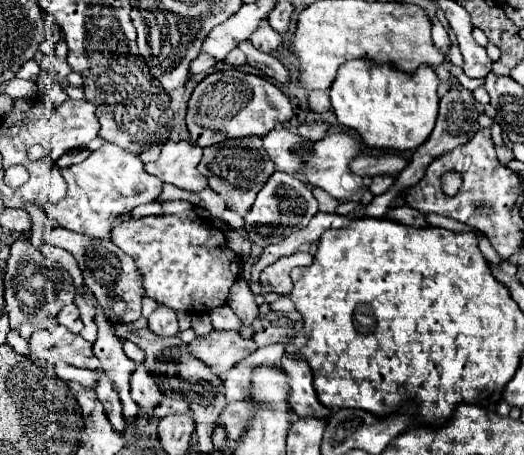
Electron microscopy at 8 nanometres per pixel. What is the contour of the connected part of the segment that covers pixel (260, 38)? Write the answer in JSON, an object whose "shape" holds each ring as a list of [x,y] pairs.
{"shape":[[[261,22],[259,30],[253,34],[253,46],[261,52],[267,52],[267,54],[275,54],[283,44],[283,38],[265,22]]]}

